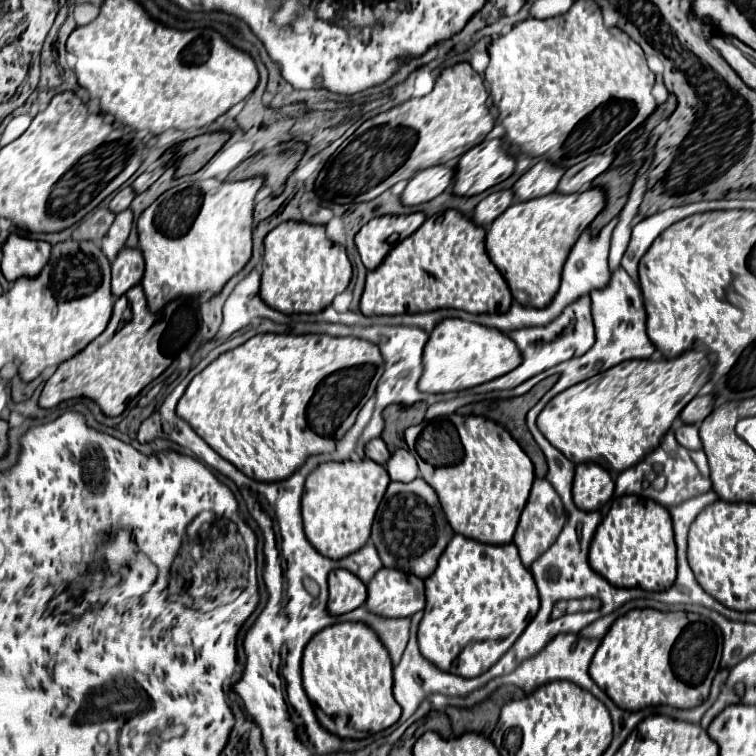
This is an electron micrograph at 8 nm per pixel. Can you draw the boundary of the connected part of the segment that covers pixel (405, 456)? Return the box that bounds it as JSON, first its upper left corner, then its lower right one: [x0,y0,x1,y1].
[387,450,419,482]

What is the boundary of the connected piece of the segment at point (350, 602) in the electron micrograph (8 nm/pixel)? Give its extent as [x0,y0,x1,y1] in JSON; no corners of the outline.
[327,568,367,616]

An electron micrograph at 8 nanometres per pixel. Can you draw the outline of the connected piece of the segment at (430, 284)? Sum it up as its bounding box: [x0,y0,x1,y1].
[361,210,513,316]

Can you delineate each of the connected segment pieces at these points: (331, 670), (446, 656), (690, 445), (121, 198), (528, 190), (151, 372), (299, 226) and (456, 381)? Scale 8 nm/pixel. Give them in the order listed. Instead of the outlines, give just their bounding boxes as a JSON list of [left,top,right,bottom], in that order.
[[301,622,401,740],[419,534,539,678],[675,424,701,450],[109,188,135,214],[513,162,565,202],[39,286,173,416],[261,222,351,314],[419,320,521,394]]

